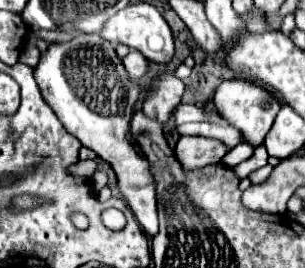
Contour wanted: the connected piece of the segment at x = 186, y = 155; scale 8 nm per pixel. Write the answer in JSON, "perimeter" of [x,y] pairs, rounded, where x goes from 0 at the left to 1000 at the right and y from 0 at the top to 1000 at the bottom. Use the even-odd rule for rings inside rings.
{"perimeter":[[[590,507],[570,545],[570,582],[603,634],[643,634],[682,612],[715,612],[741,567],[728,530],[656,515],[656,507]]]}

